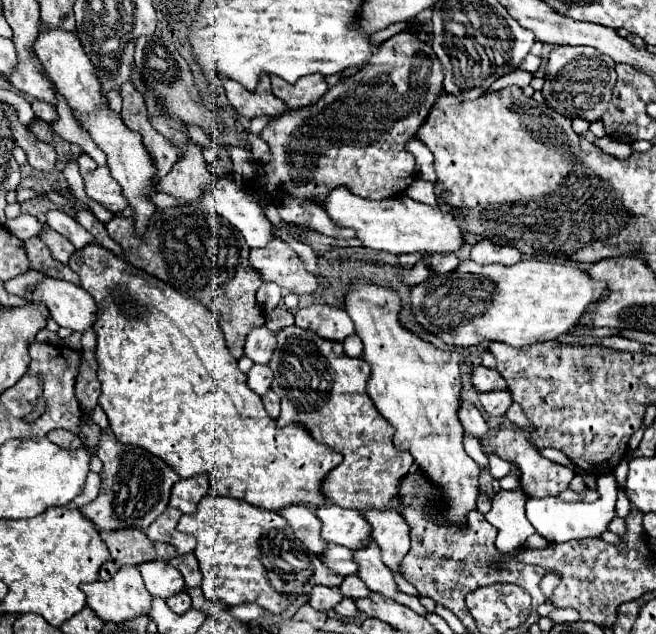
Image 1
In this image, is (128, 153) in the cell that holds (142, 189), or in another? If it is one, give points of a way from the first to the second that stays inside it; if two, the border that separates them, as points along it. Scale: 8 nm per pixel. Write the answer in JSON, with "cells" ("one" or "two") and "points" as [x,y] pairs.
{"cells":"one","points":[[136,171]]}

